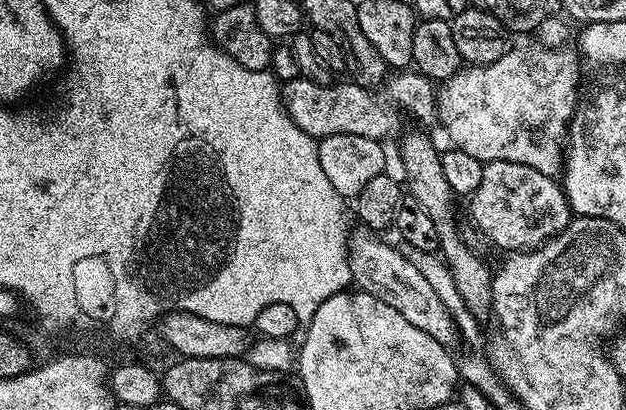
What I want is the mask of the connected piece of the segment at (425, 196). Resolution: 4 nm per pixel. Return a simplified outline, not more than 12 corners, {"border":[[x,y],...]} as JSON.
{"border":[[401,136],[409,198],[436,224],[440,258],[464,305],[492,315],[491,268],[462,240],[439,148]]}

